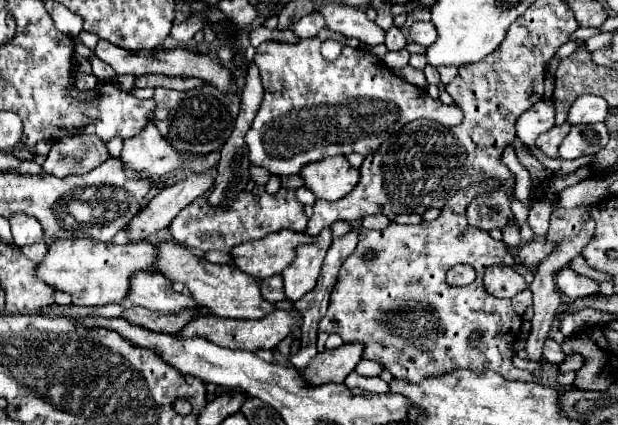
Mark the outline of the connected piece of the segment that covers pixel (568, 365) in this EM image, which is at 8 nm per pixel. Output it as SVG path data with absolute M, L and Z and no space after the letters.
M571 353L571 355L559 365L559 369L561 369L561 371L579 371L583 365L585 365L585 357L579 355L579 353Z

